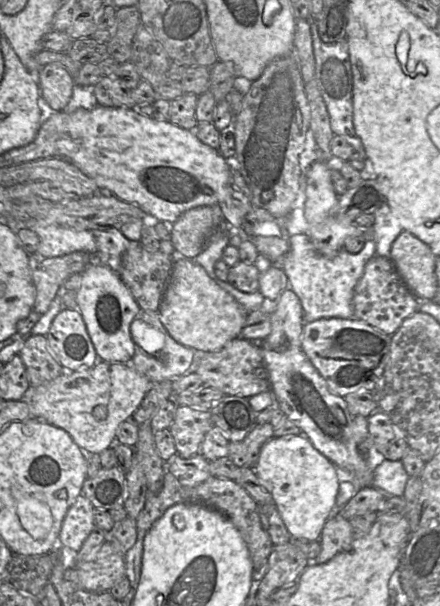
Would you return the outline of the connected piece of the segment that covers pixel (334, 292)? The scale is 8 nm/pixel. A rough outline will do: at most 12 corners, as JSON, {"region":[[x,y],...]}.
{"region":[[307,131],[282,262],[305,322],[353,318],[370,239],[324,256],[308,236],[306,175],[320,150]]}

